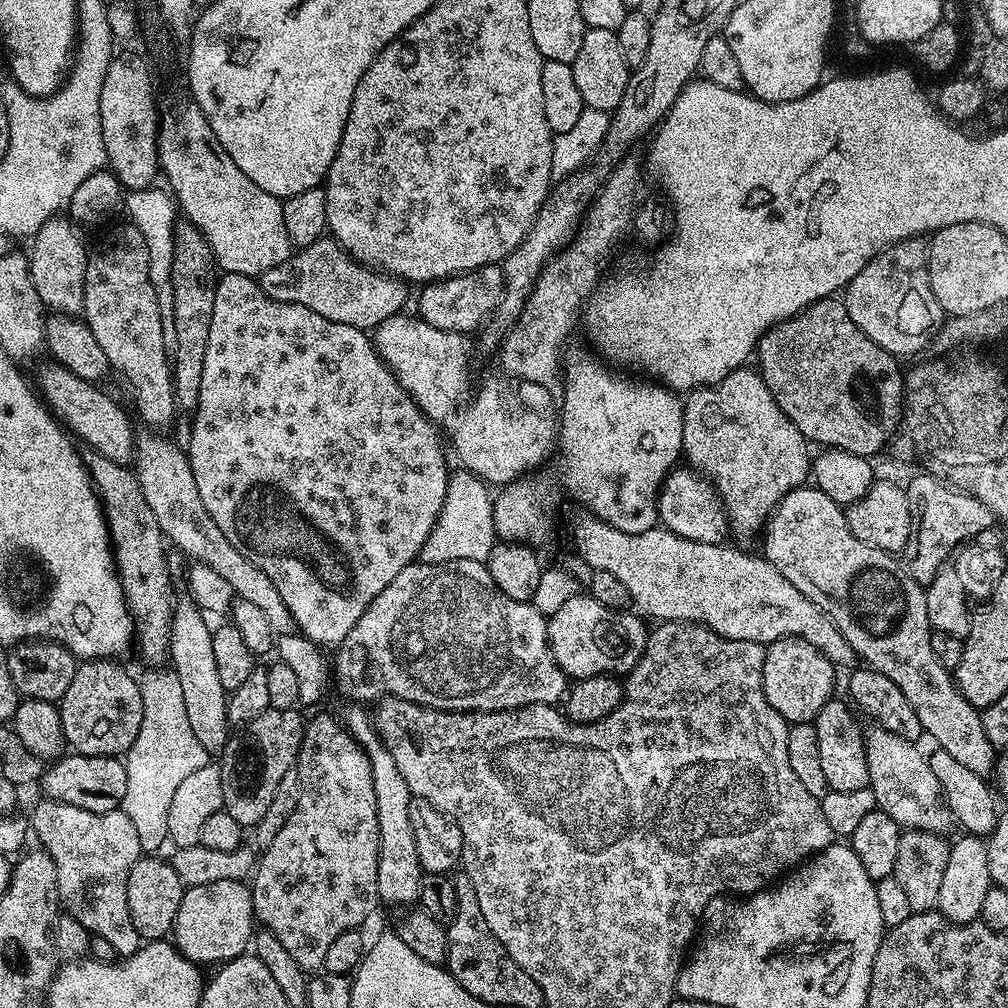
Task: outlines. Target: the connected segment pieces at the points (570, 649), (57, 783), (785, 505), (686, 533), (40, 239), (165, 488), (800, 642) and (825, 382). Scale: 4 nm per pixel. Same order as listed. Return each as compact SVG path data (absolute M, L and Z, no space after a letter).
M587 594L576 595L559 607L558 612L547 617L548 645L552 648L558 666L565 676L573 681L580 681L592 675L627 674L644 655L649 629L644 628L645 621L635 611L619 612L602 606L602 602Z
M64 754L45 767L38 784L39 787L44 787L43 795L49 800L66 802L70 806L82 806L82 810L98 814L114 812L123 805L126 798L124 760L115 756Z
M801 486L787 492L768 517L762 535L764 559L772 563L778 574L790 582L790 586L810 598L810 602L814 602L814 606L830 622L834 622L842 638L846 638L849 649L855 655L857 652L867 667L878 670L878 674L886 674L886 678L890 678L890 682L906 694L910 706L914 706L914 714L918 714L918 722L922 722L929 737L932 735L935 747L962 762L962 766L974 770L974 774L991 777L996 767L998 749L992 745L990 738L986 738L980 712L960 693L953 673L944 668L938 658L934 658L934 650L930 646L934 629L926 614L925 585L919 584L893 553L883 552L881 548L854 538L845 509L815 486Z
M677 466L665 476L658 493L658 520L663 527L690 542L724 544L730 533L728 514L724 511L716 485L688 466Z
M71 219L48 220L31 237L32 252L30 251L28 261L34 290L38 290L38 298L42 298L45 309L68 318L75 317L84 310L84 283L89 253L75 230L77 231Z
M148 434L145 440L143 437L139 441L138 455L134 460L134 471L136 480L142 486L142 494L146 498L146 503L150 505L154 518L158 518L158 526L164 531L165 541L171 547L173 544L178 551L185 552L190 558L189 561L210 566L210 570L215 570L225 582L230 582L233 593L239 599L258 606L258 610L262 610L262 614L266 614L266 618L270 618L273 633L291 633L294 628L292 616L288 612L288 607L282 602L282 594L278 594L278 586L274 586L274 582L270 582L270 578L262 569L254 566L254 562L249 556L238 554L238 550L234 550L234 546L230 546L230 538L226 538L226 534L222 534L222 530L218 530L218 522L214 522L214 518L210 518L210 510L206 510L206 506L202 506L202 498L198 495L198 482L194 482L194 474L192 467L188 464L187 455L181 449L179 452L174 445L166 444L154 436L157 435Z
M787 636L767 645L764 650L764 693L766 702L789 725L807 724L815 721L816 716L826 706L826 702L833 699L832 687L836 684L837 669L810 642L797 636Z
M829 298L826 300L816 300L809 308L803 308L796 316L791 316L789 320L781 320L778 324L773 324L765 332L764 337L756 346L754 360L757 360L760 377L766 382L770 394L774 394L774 402L798 426L798 430L804 435L805 440L813 445L824 444L829 449L838 452L849 452L855 456L865 458L875 457L875 452L880 452L885 447L884 443L878 438L874 440L856 440L852 436L852 426L854 424L842 424L836 422L836 410L838 410L838 420L842 418L842 404L846 404L846 398L854 398L856 382L860 380L858 376L864 374L882 374L880 378L880 408L884 412L886 426L888 424L897 424L900 422L902 405L904 402L904 383L905 377L898 365L897 357L886 351L882 346L878 346L854 322L848 317L848 311L844 305L843 299Z

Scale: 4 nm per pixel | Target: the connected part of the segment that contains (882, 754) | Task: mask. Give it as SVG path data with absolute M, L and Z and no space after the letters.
M872 726L863 735L868 787L872 789L877 809L890 814L890 818L894 818L894 822L904 830L917 828L943 833L944 828L953 827L952 811L944 802L942 786L938 786L934 770L930 770L928 756L920 753L913 741L890 734L890 730L879 726Z

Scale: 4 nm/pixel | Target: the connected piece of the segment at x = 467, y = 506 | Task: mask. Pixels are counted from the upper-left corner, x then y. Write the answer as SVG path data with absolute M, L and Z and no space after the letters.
M467 470L453 471L448 478L446 502L438 514L438 522L420 551L425 564L441 564L455 560L487 561L490 550L498 543L494 520L494 496L489 485Z

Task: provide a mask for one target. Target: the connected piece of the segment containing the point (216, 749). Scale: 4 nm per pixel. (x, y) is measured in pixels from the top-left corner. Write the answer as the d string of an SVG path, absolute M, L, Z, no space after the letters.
M191 602L177 603L172 614L172 630L170 632L170 657L171 671L176 673L178 682L182 686L182 702L186 702L186 718L190 718L190 730L194 730L194 738L202 742L202 750L208 752L209 757L216 758L223 753L224 747L230 739L230 725L227 718L226 693L222 681L218 678L218 666L214 662L214 642L212 641L213 629L208 628L205 613L201 612Z

